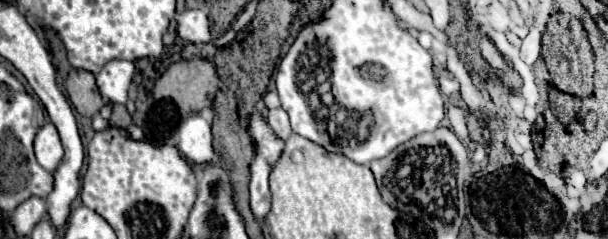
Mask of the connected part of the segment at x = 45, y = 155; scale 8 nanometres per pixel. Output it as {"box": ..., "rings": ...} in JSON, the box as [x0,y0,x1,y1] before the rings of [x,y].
{"box":[35,122,63,172],"rings":[[[51,122],[45,124],[35,136],[35,156],[37,156],[37,162],[49,172],[55,172],[63,158],[63,146],[61,146],[57,128]]]}

